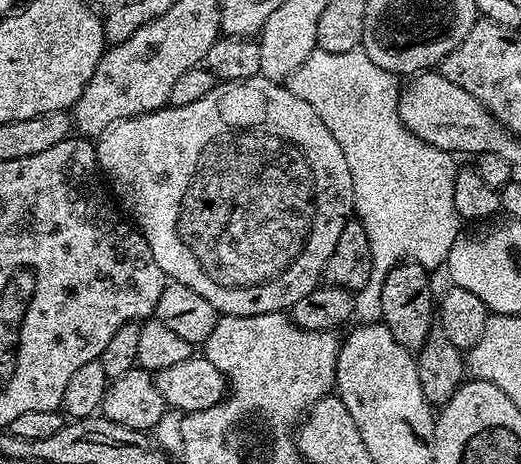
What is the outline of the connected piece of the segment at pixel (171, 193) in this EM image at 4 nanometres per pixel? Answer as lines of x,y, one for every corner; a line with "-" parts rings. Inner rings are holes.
261,75
241,81
220,81
210,95
198,99
198,103
186,103
186,107
155,109
152,113
120,121
98,138
95,147
101,174
106,178
115,200
125,210
128,208
132,212
131,220
144,234
150,251
154,251
154,259
158,259
158,267
162,267
165,278
190,287
190,291
198,291
206,303
215,307
217,314
226,317
282,313
291,310
292,305
302,299
302,295
310,295
310,291
321,284
326,263
330,255
334,255
338,235
342,235
342,227
346,227
354,213
350,167
346,167
342,148
330,135
329,128
322,123
314,107
292,93
287,84
271,81

